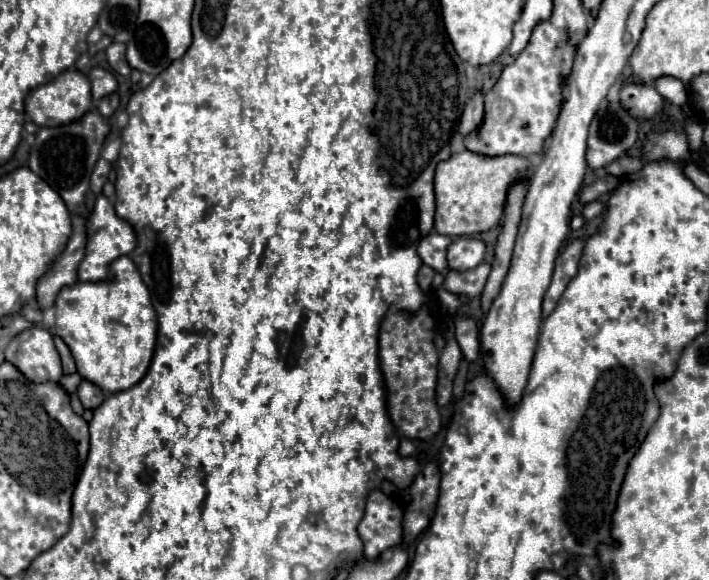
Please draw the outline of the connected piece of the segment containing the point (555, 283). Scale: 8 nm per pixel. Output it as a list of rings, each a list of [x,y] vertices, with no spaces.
[[[573,240],[569,246],[565,246],[565,250],[557,256],[555,260],[555,272],[553,272],[553,280],[551,286],[545,292],[545,300],[543,300],[543,316],[549,316],[557,304],[557,300],[561,298],[565,286],[569,284],[569,280],[577,274],[579,268],[579,258],[583,252],[583,240]]]

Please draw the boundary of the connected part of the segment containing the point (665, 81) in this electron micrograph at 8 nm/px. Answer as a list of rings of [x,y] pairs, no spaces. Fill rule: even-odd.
[[[661,76],[653,82],[655,90],[673,106],[683,106],[687,102],[687,88],[679,78],[673,76]]]

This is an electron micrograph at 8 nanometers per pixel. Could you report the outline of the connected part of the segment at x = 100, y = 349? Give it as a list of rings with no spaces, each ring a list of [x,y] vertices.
[[[127,256],[113,262],[111,276],[113,280],[105,282],[75,282],[57,294],[55,334],[69,346],[79,376],[115,394],[145,376],[157,344],[157,314],[139,270]]]

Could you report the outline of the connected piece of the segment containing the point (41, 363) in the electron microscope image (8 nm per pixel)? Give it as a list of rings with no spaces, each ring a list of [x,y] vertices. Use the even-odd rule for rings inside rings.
[[[41,326],[17,334],[5,348],[5,360],[17,366],[29,382],[59,382],[63,376],[53,336]]]

